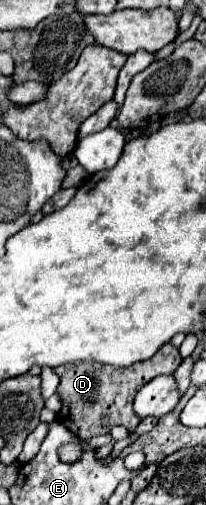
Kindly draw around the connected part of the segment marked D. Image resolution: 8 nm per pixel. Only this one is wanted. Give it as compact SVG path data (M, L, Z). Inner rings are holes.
M165 344L157 350L157 354L145 362L135 364L133 368L113 368L99 362L73 362L53 368L53 372L61 378L57 396L63 402L63 408L57 414L57 420L77 434L81 440L89 440L99 434L111 432L113 426L125 426L129 432L137 428L141 422L133 414L133 398L141 386L161 374L171 374L181 364L179 350L171 344Z

